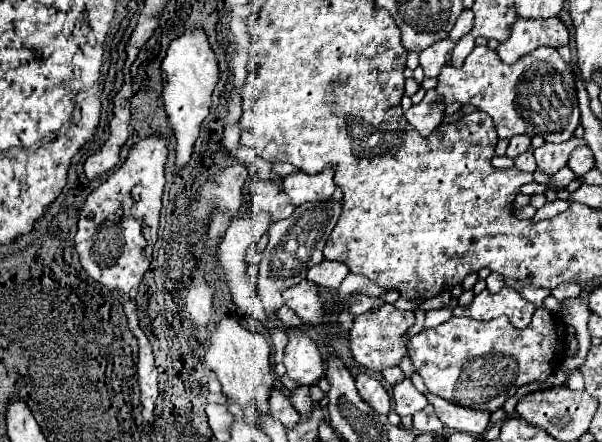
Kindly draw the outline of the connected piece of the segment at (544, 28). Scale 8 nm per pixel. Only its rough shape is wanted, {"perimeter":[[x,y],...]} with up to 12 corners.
{"perimeter":[[558,18],[522,20],[510,26],[496,52],[514,64],[540,46],[566,46]]}

